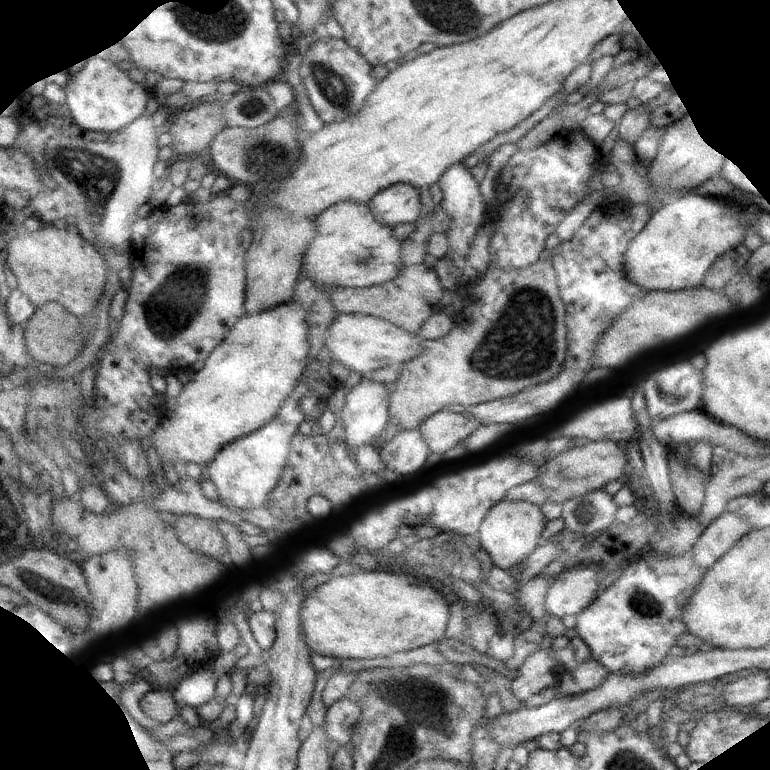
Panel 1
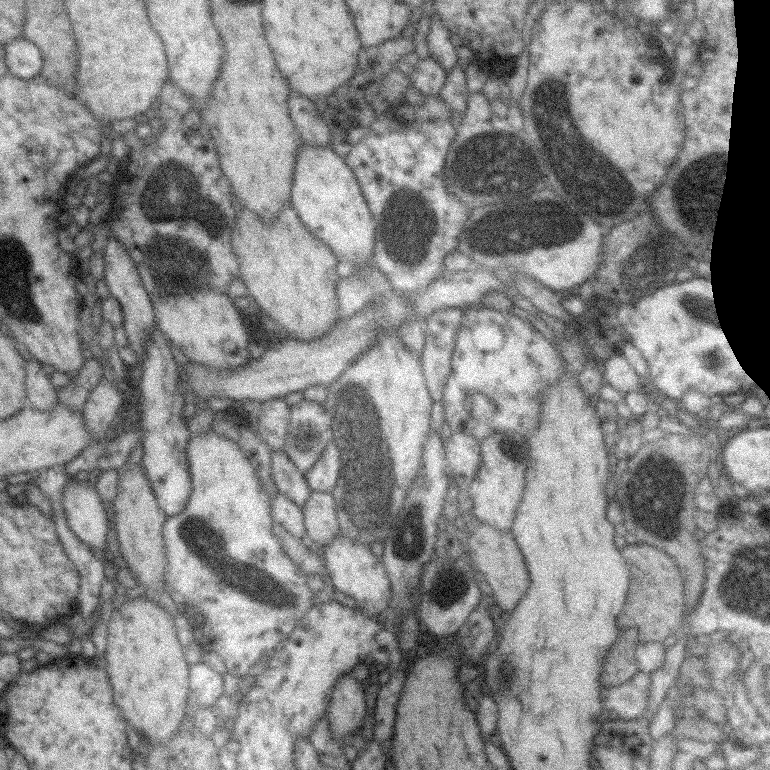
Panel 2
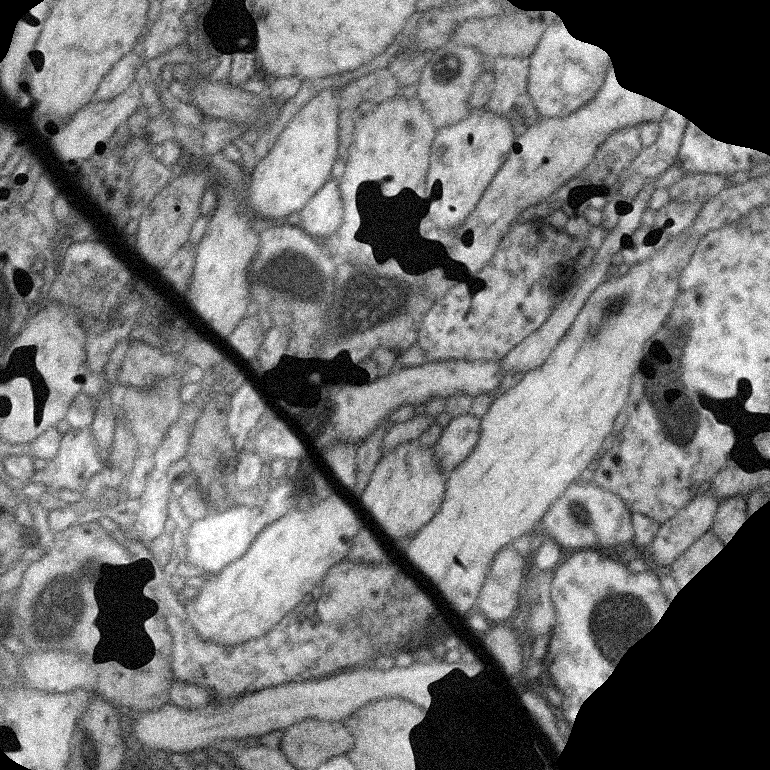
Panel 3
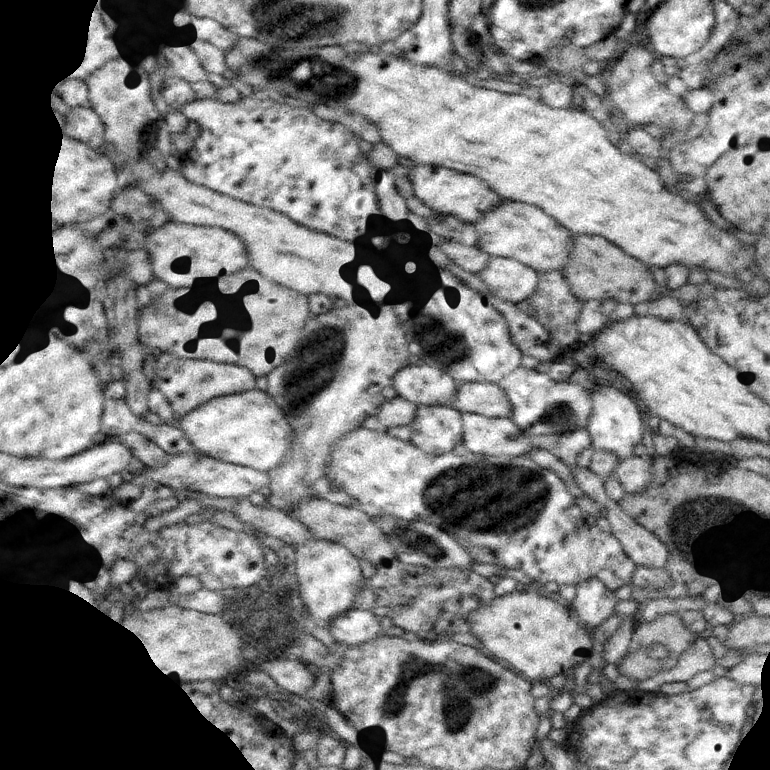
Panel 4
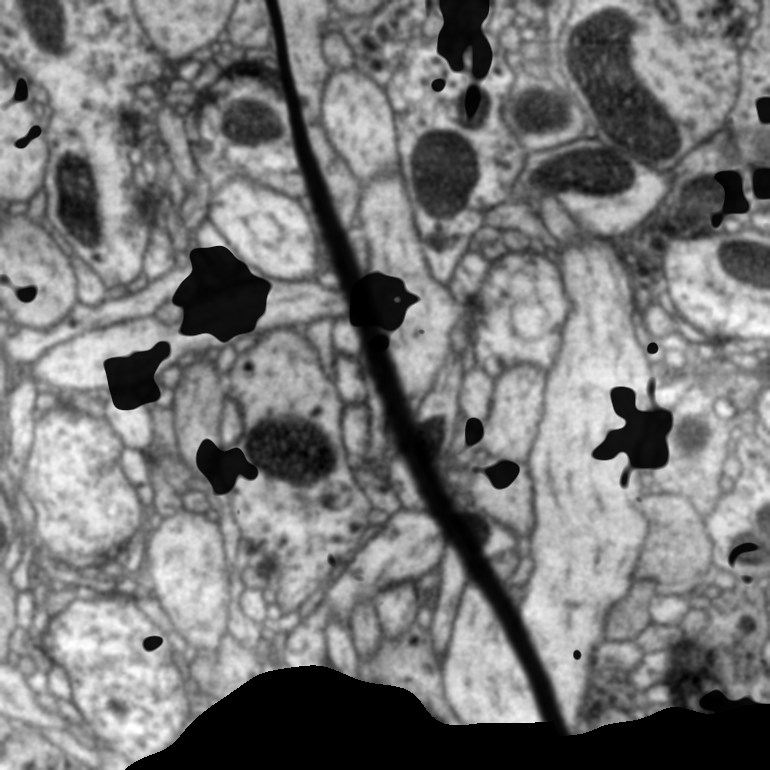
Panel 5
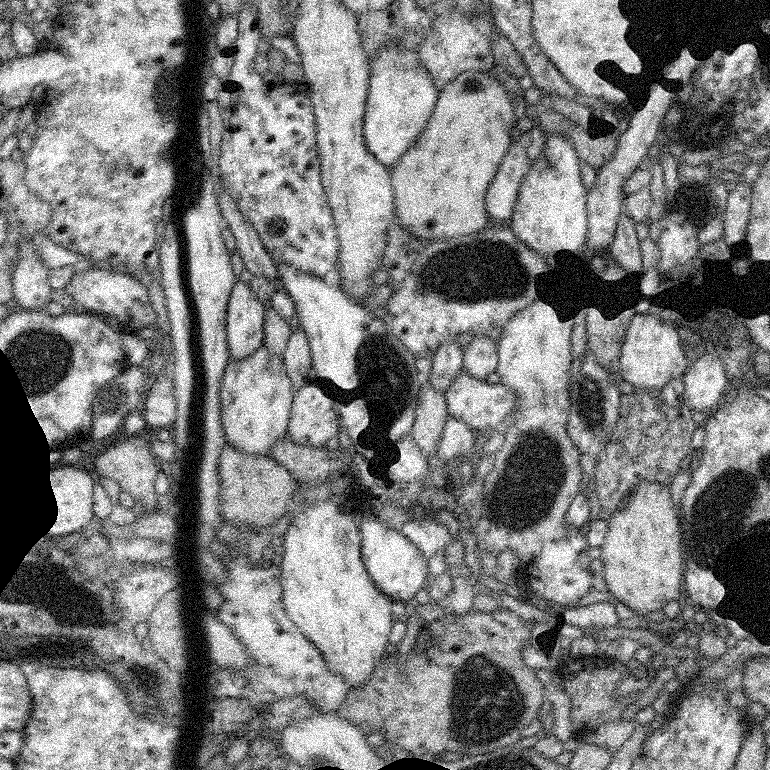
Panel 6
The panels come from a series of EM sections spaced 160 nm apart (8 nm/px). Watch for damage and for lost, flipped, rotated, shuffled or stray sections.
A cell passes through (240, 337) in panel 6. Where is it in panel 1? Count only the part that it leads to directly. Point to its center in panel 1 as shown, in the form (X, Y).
(398, 204)

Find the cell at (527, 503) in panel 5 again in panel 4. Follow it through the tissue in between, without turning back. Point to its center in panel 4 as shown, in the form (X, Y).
(597, 269)

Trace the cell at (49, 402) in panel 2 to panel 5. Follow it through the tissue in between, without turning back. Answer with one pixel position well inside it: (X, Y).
(91, 293)

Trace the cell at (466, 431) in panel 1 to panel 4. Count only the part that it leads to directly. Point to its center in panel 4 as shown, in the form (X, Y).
(436, 430)

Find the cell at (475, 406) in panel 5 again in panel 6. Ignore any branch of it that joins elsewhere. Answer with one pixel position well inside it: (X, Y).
(314, 421)

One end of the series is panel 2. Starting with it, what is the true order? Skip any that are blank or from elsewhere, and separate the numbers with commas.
2, 5, 4, 6, 3, 1

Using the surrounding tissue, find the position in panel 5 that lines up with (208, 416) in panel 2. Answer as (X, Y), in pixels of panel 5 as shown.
(279, 339)

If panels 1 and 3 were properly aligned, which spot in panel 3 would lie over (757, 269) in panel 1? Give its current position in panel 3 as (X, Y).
(469, 71)

